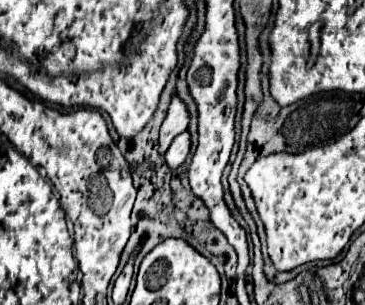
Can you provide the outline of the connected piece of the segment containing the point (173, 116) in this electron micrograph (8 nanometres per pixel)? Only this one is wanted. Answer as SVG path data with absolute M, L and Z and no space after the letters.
M174 95L172 103L168 107L168 115L160 127L160 153L166 153L172 139L188 129L188 123L190 123L188 107L178 95Z

